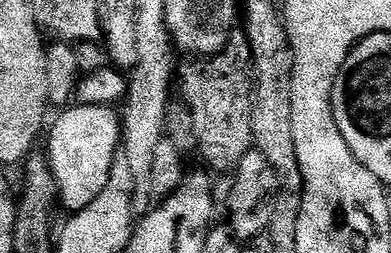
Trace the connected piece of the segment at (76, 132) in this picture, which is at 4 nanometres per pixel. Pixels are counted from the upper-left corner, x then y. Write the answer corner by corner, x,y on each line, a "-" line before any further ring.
72,105
61,110
56,124
47,132
47,166
52,168
59,202
68,213
86,209
110,181
112,167
118,161
122,147
122,119
113,108
91,105

